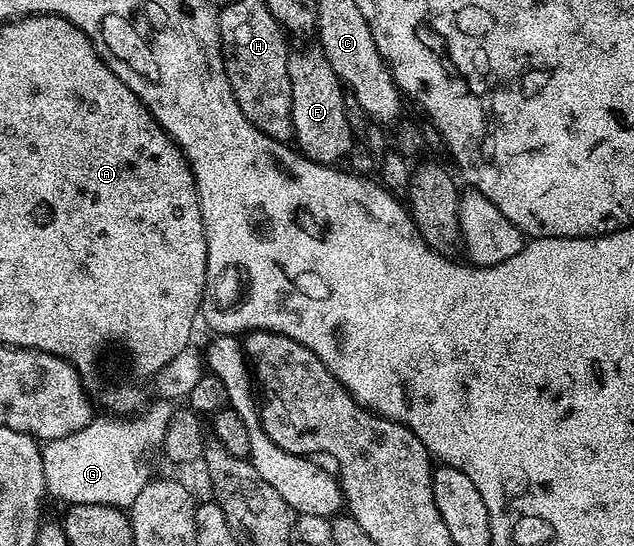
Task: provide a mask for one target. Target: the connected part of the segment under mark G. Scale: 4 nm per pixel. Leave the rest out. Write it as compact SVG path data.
M170 400L156 402L151 413L140 412L126 419L119 415L96 416L81 431L46 442L42 451L48 494L67 505L97 503L129 510L141 489L152 480L151 456L162 446L173 412Z

